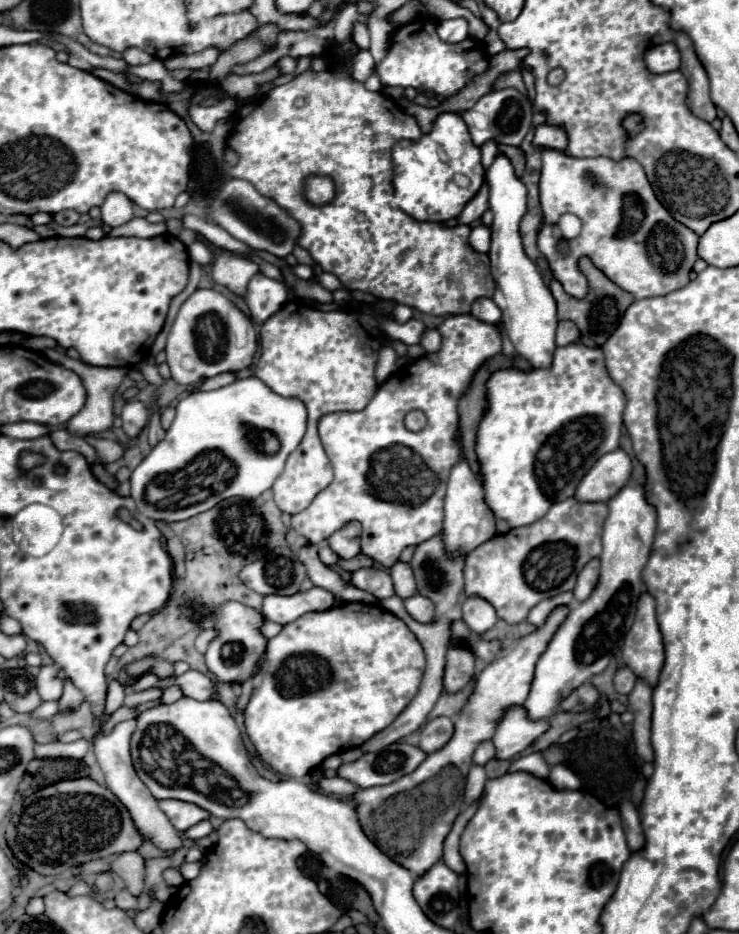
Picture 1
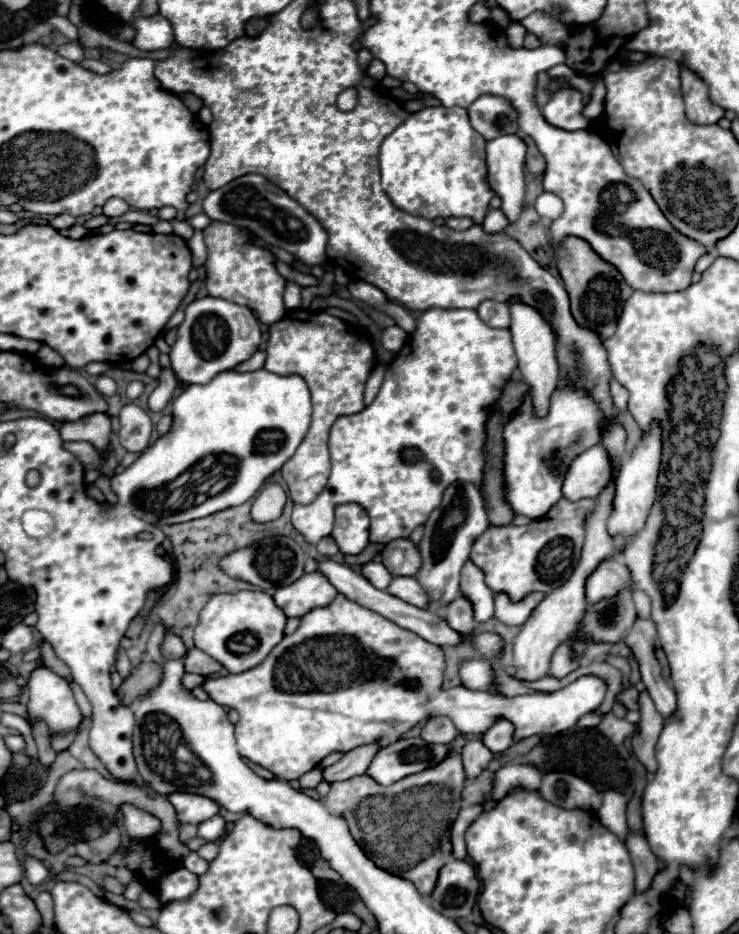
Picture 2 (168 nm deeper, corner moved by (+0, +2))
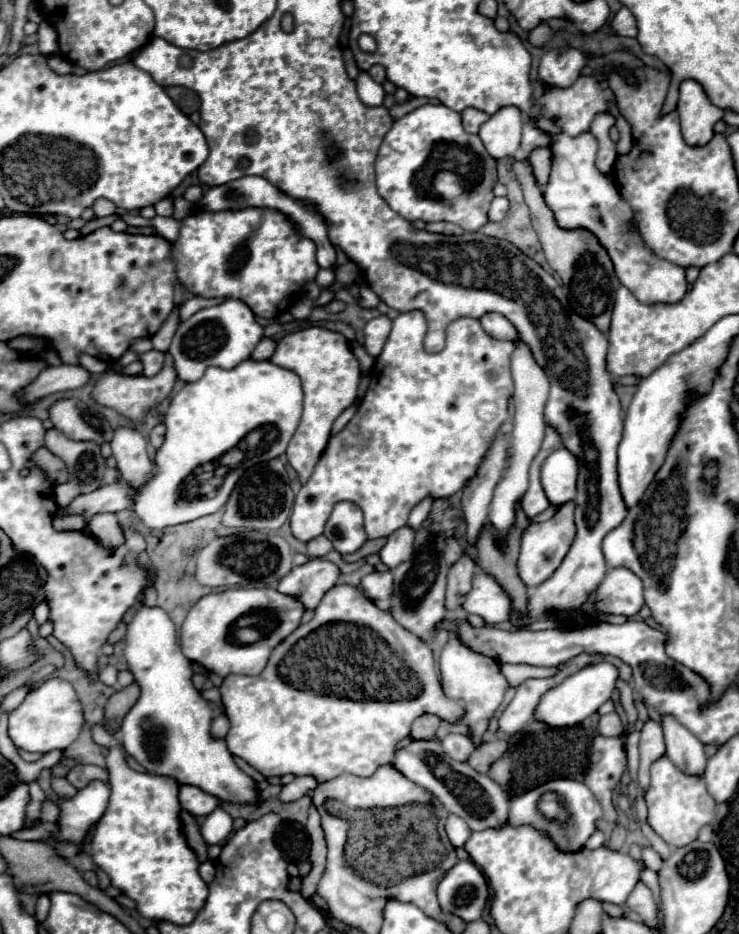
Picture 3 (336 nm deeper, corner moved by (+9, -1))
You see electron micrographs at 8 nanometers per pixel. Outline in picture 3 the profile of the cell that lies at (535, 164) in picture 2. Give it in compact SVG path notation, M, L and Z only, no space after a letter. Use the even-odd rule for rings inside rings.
M547 147L547 149L537 149L529 155L529 161L533 165L533 171L535 171L535 177L537 177L537 183L541 187L545 187L549 183L549 173L551 173L551 161L553 161L553 151Z

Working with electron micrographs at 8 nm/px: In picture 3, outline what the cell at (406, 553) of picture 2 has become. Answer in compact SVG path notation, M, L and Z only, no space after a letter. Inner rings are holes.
M409 525L399 527L397 531L393 531L393 535L387 537L385 547L379 551L381 561L385 565L389 565L389 569L393 569L399 563L403 563L405 559L411 559L411 555L413 555L413 541L415 541L413 537L415 537L415 529L409 527Z

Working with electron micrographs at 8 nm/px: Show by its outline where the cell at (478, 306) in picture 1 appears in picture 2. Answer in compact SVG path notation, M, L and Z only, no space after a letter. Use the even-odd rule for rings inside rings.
M484 300L476 308L476 312L482 318L482 322L486 322L492 328L508 328L510 326L510 312L508 312L508 306L504 302Z

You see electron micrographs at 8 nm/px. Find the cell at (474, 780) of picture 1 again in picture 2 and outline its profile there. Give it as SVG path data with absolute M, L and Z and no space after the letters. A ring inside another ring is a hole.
M474 736L474 738L470 738L466 742L464 754L462 754L462 762L464 762L466 776L470 780L480 778L490 760L492 760L492 752L482 744L482 738L480 736Z

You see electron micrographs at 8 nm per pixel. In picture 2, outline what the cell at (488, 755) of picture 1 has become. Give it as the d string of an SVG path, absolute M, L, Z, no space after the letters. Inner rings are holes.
M498 720L484 736L484 744L486 748L492 752L492 754L498 754L498 752L504 752L506 748L510 748L512 744L512 732L514 732L514 726L508 722L508 720Z

